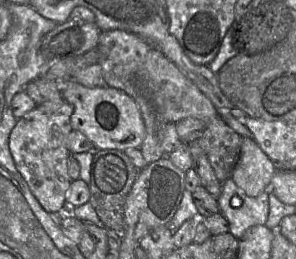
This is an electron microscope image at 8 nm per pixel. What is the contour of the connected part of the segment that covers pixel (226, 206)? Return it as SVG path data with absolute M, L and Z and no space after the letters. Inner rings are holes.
M229 178L222 183L222 191L217 200L220 213L229 222L229 232L238 240L252 226L266 225L269 214L267 192L249 197Z

